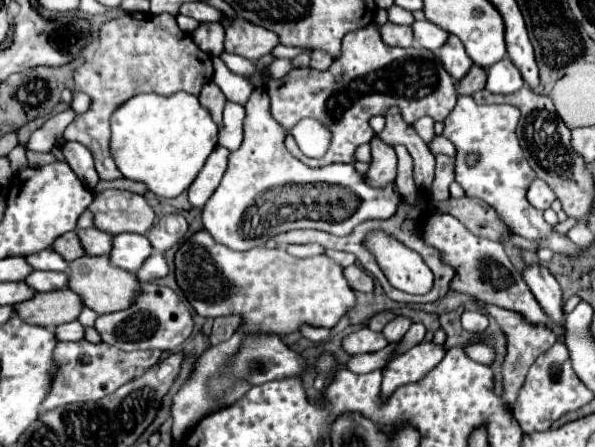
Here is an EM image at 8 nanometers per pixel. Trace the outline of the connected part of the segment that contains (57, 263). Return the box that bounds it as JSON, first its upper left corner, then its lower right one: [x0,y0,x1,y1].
[25,248,69,272]

